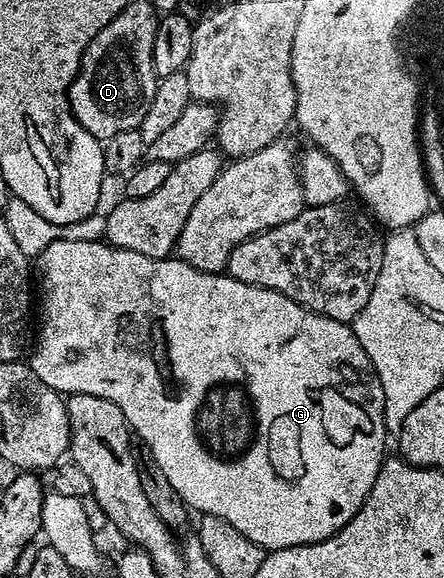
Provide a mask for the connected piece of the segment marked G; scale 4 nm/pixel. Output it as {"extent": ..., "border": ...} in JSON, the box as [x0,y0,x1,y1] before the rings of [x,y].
{"extent":[27,240,387,551],"border":[[[57,240],[42,251],[39,263],[41,263],[41,330],[37,333],[37,346],[33,349],[33,358],[28,358],[27,361],[29,368],[35,371],[35,375],[39,375],[39,379],[43,379],[43,383],[47,383],[47,387],[51,387],[59,394],[86,393],[87,395],[95,395],[99,399],[111,399],[111,403],[115,403],[115,407],[119,407],[119,411],[123,411],[125,421],[135,434],[136,440],[147,443],[151,455],[155,455],[155,463],[159,463],[163,475],[167,475],[171,487],[175,487],[175,491],[179,491],[179,495],[190,510],[197,512],[198,509],[198,514],[206,517],[227,519],[227,523],[231,523],[231,527],[235,527],[235,531],[243,531],[243,535],[247,535],[247,539],[251,539],[251,543],[260,545],[266,551],[286,549],[292,545],[310,545],[316,541],[327,539],[338,533],[357,514],[379,475],[381,465],[385,462],[387,430],[385,427],[385,408],[383,407],[383,387],[379,383],[377,372],[373,370],[371,359],[367,359],[367,351],[363,351],[359,339],[353,334],[352,328],[346,322],[327,319],[315,311],[304,309],[299,303],[287,299],[287,295],[279,295],[279,291],[239,283],[234,277],[221,273],[204,273],[198,269],[193,269],[186,261],[182,261],[176,256],[148,257],[139,251],[116,249],[114,245],[108,244],[104,240],[93,242]]]}

